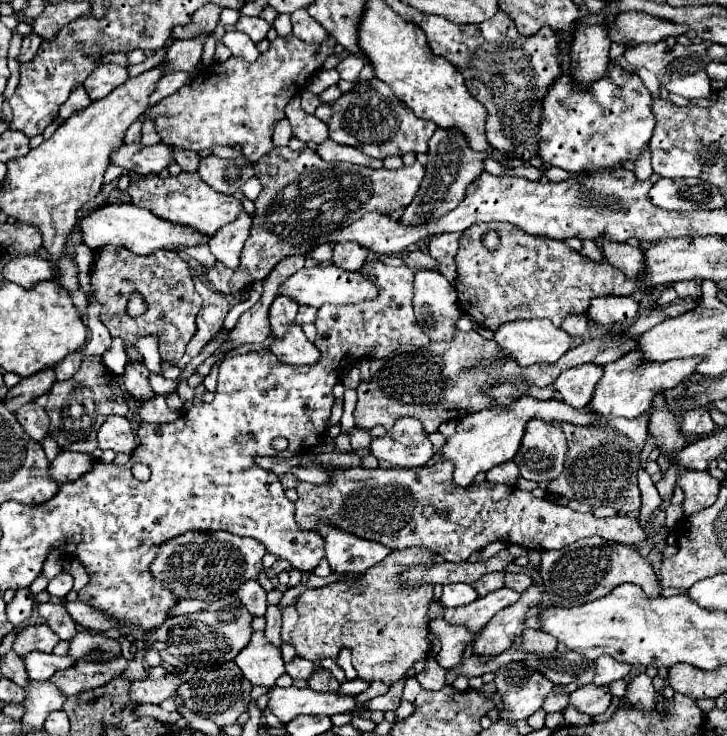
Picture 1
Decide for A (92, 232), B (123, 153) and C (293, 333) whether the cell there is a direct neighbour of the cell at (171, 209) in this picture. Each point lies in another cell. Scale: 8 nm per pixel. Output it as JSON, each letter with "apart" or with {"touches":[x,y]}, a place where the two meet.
{"A":{"touches":[166,219]},"B":{"touches":[150,172]},"C":"apart"}

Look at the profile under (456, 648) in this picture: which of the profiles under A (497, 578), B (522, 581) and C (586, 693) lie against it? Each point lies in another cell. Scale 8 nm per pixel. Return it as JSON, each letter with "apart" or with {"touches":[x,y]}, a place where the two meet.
{"A":"apart","B":"apart","C":"apart"}

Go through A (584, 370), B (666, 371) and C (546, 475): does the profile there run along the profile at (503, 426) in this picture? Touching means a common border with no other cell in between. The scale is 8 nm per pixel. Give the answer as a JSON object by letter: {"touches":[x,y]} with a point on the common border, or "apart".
{"A":{"touches":[572,405]},"B":{"touches":[616,415]},"C":{"touches":[525,430]}}

